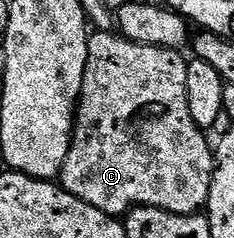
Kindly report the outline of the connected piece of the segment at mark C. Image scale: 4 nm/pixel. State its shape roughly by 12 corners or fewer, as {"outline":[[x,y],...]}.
{"outline":[[97,32],[59,175],[196,214],[215,154],[184,53]]}

